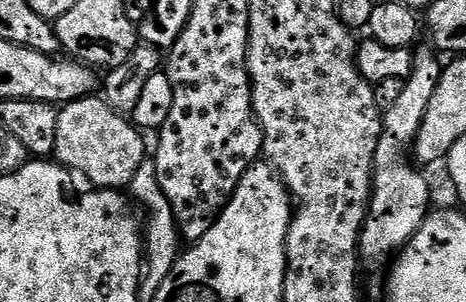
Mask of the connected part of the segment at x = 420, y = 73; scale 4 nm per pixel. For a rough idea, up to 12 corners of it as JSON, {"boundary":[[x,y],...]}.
{"boundary":[[413,48],[401,96],[382,117],[365,262],[385,264],[432,207],[412,162],[444,63]]}

